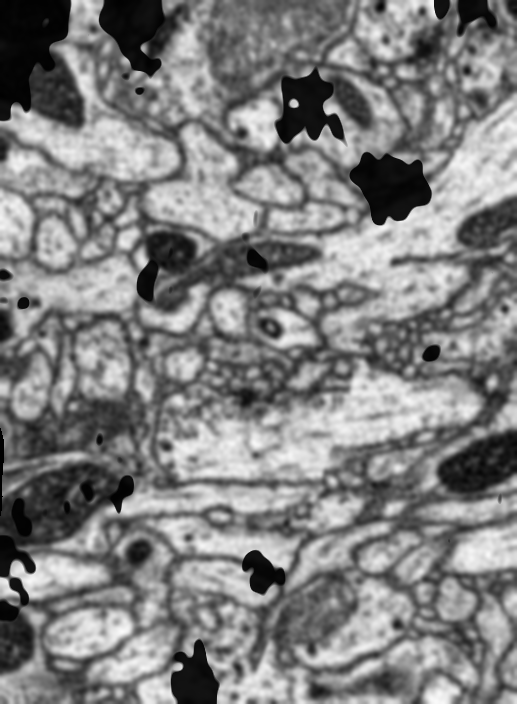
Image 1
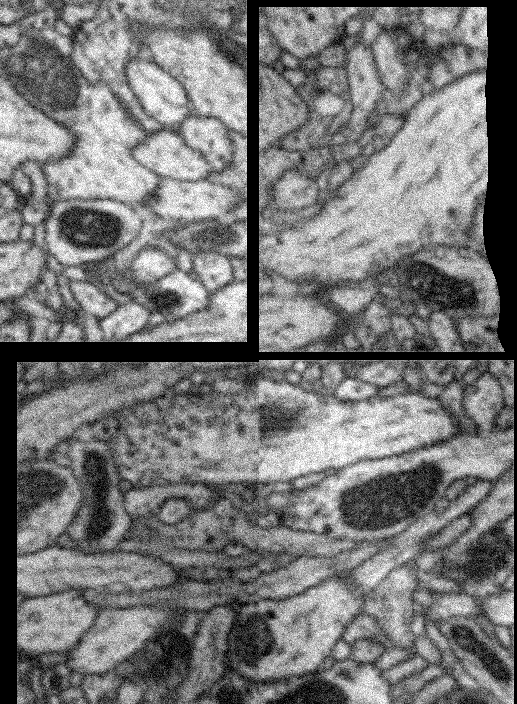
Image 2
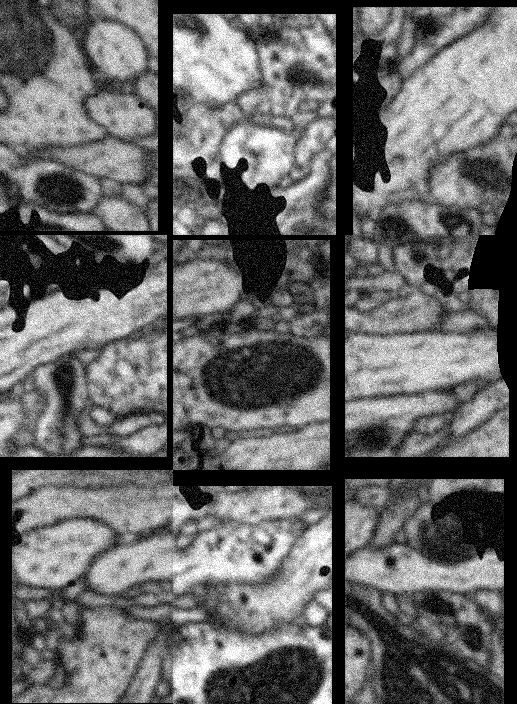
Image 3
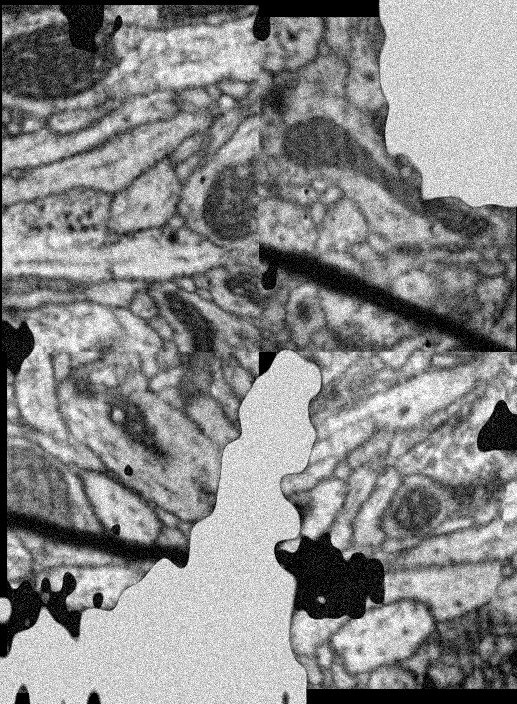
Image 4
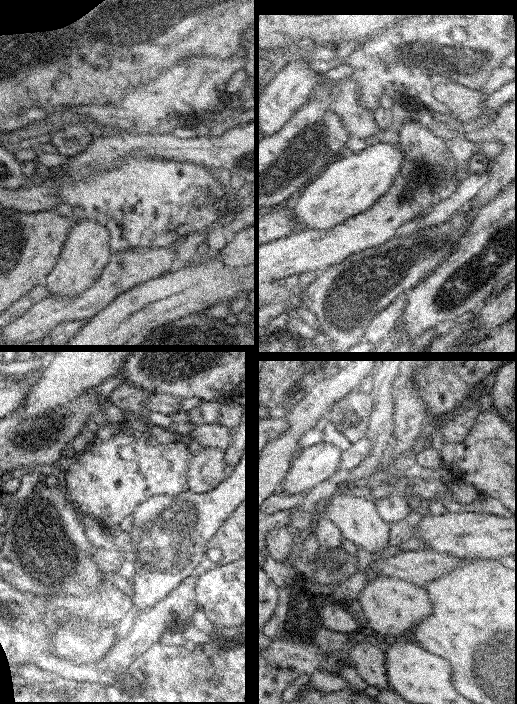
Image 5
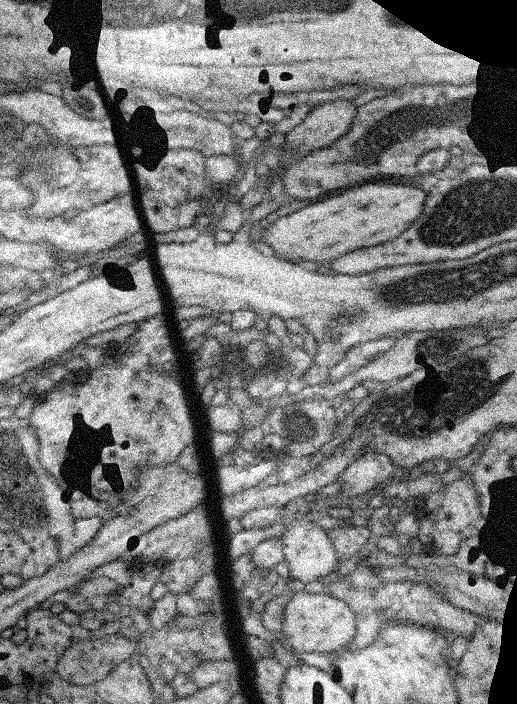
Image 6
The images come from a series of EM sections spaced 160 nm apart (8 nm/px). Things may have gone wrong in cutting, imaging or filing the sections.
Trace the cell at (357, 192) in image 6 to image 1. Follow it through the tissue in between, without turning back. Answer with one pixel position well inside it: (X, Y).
(91, 632)

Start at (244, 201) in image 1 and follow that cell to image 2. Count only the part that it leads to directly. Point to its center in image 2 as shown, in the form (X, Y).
(100, 167)

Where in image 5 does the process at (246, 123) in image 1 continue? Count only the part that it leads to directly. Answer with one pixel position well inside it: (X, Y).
(422, 678)

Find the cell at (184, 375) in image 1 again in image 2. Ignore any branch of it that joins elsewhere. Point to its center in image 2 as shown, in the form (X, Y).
(129, 318)

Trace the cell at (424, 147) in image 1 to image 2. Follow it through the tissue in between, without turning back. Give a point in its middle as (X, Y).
(365, 86)

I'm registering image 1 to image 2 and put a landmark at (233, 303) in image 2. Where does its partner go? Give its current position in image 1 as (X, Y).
(313, 321)

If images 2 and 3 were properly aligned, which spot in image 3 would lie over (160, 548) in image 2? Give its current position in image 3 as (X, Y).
(143, 492)

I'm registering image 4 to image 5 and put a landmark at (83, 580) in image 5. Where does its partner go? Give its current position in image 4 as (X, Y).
(416, 257)

